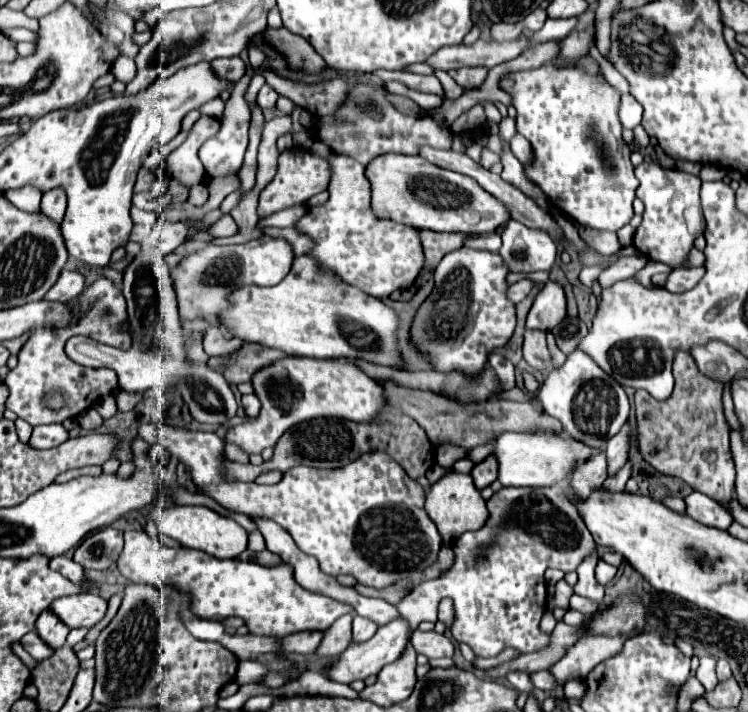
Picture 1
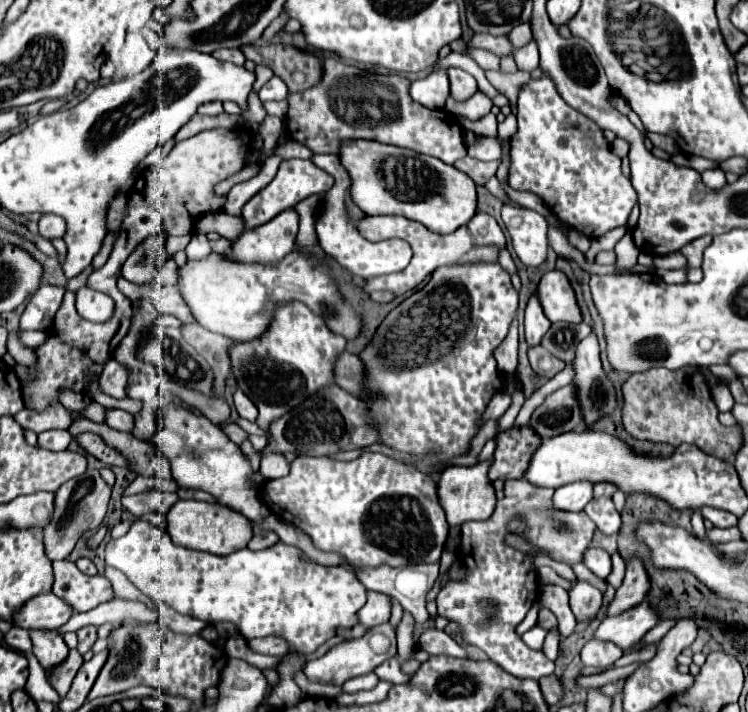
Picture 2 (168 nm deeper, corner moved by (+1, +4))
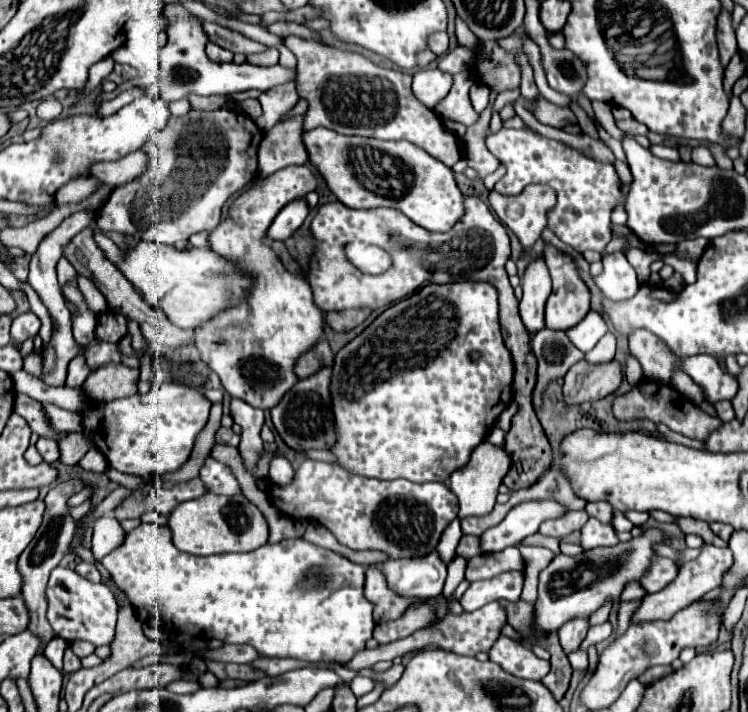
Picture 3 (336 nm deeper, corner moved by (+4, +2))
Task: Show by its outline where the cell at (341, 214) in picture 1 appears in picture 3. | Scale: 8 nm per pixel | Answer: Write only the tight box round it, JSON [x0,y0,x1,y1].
[346,242,392,274]

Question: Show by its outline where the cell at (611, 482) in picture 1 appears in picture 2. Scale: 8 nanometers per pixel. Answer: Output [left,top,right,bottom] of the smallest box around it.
[585,500,621,536]

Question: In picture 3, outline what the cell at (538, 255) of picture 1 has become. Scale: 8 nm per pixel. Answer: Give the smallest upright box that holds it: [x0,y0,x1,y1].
[490,186,554,250]

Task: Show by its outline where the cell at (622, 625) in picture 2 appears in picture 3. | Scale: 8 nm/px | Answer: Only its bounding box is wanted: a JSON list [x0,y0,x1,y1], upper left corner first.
[632,546,732,624]

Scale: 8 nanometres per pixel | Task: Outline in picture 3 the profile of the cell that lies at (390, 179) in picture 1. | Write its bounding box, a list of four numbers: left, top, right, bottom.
[304,130,464,232]

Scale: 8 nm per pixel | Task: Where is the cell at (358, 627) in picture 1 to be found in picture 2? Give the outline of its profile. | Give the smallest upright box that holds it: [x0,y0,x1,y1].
[359,592,391,626]

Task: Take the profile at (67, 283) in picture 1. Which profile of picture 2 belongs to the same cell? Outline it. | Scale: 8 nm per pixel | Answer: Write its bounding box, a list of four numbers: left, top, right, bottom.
[19,286,65,330]

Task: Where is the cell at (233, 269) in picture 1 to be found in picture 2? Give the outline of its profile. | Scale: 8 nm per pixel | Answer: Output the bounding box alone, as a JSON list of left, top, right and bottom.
[225,208,299,262]

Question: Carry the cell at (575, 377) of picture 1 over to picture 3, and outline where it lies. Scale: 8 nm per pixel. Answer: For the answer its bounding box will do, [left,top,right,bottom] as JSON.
[566,310,608,350]

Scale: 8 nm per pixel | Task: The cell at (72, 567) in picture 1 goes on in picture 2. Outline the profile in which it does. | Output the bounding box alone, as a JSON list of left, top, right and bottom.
[53,560,113,612]

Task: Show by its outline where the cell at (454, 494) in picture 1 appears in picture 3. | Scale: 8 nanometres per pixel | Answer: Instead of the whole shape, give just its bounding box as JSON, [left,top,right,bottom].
[448,442,510,518]

